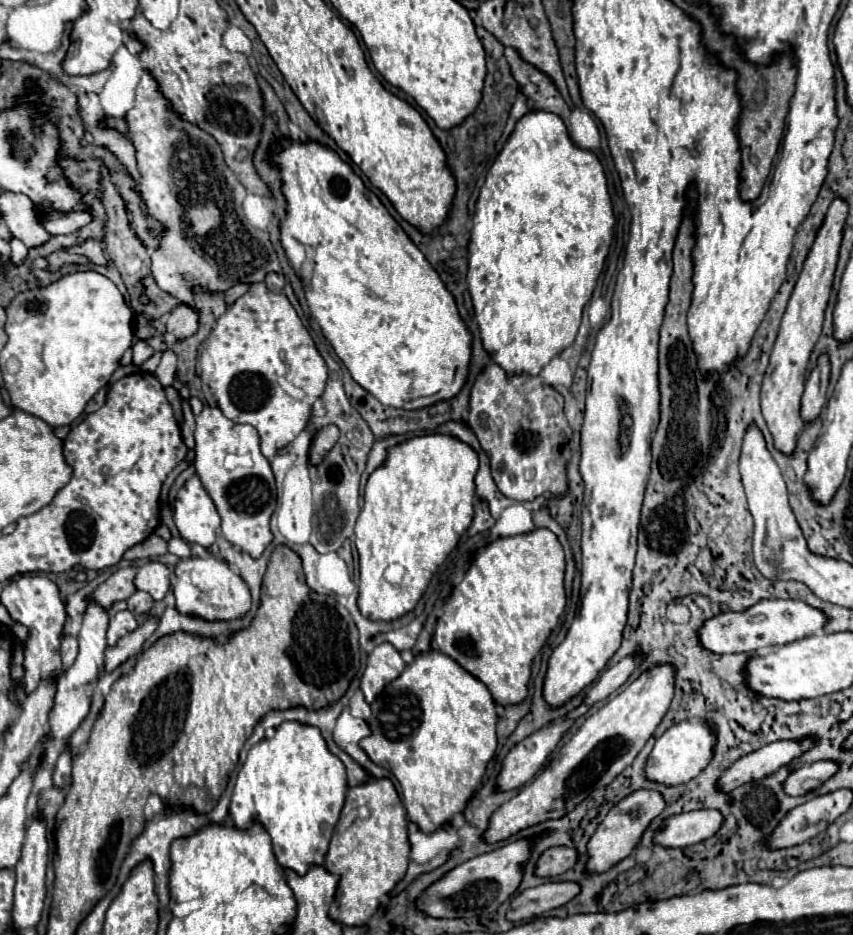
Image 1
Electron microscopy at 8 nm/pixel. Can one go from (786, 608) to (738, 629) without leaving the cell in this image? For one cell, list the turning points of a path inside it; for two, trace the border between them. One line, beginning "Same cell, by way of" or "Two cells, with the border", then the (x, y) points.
Same cell, by way of (749, 629)

